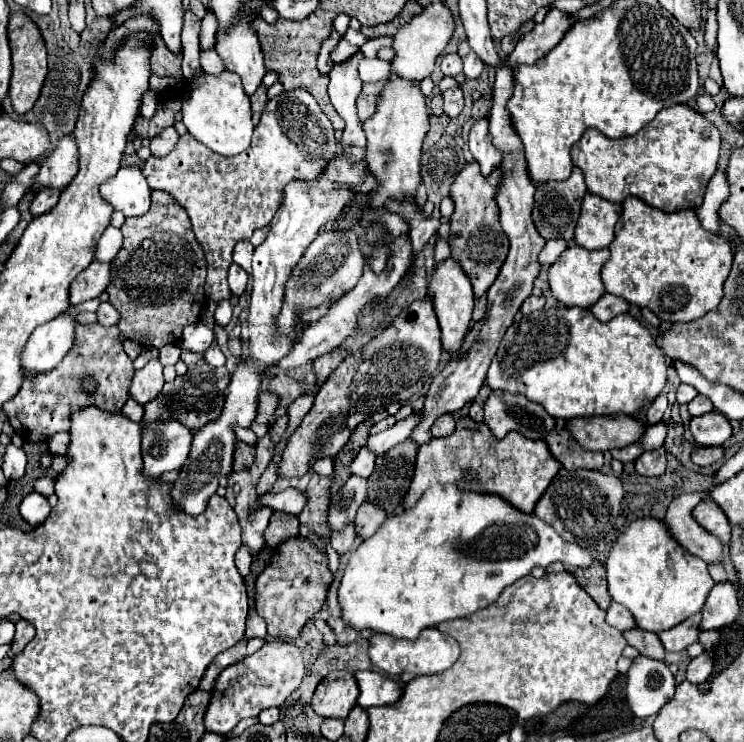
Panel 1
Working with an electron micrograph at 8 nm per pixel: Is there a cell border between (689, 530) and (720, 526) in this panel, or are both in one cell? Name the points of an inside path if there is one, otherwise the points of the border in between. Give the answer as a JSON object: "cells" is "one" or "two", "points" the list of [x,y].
{"cells":"two","points":[[707,495],[693,509],[692,514],[695,521],[703,529],[720,538],[724,546]]}

